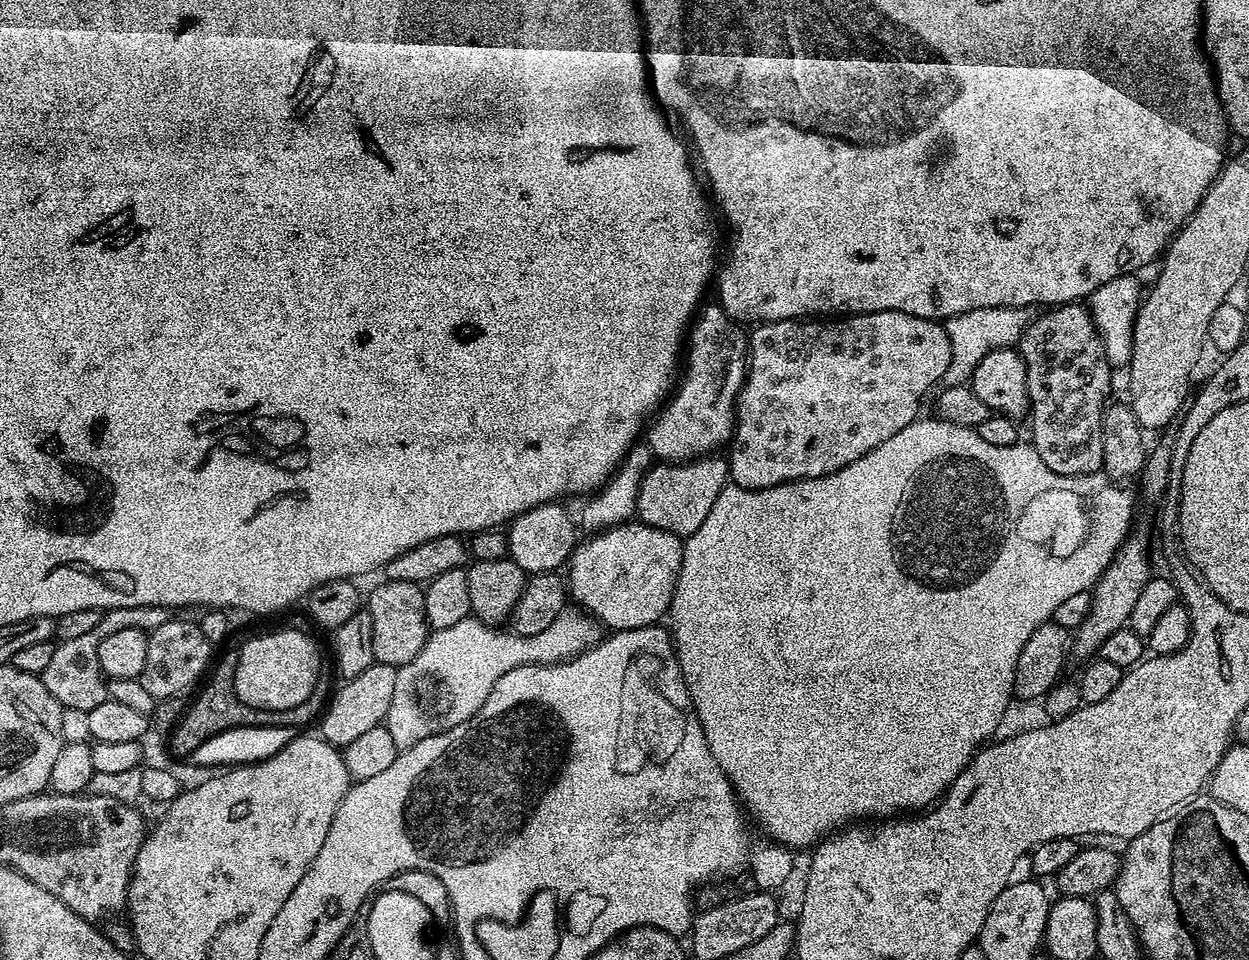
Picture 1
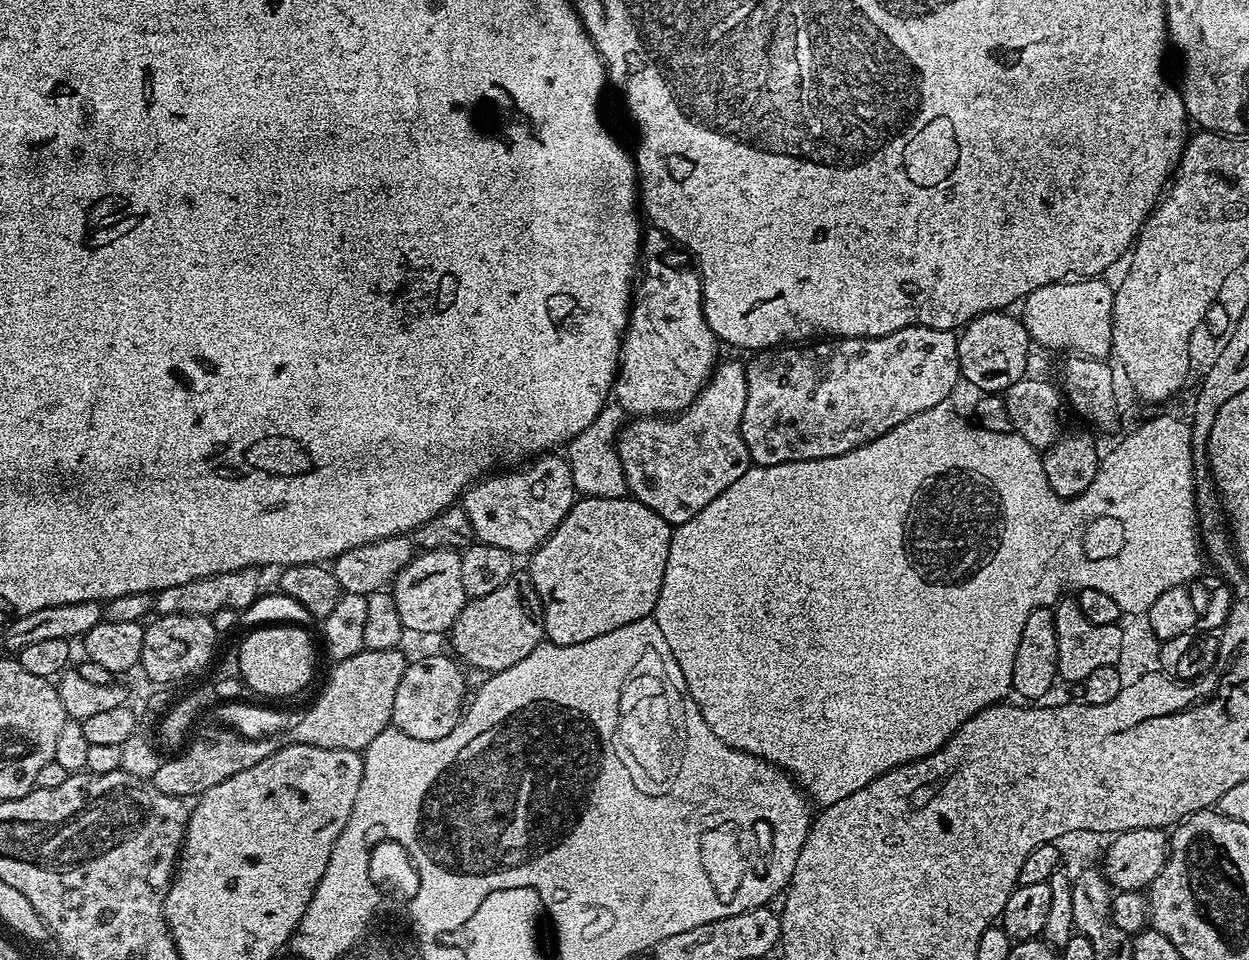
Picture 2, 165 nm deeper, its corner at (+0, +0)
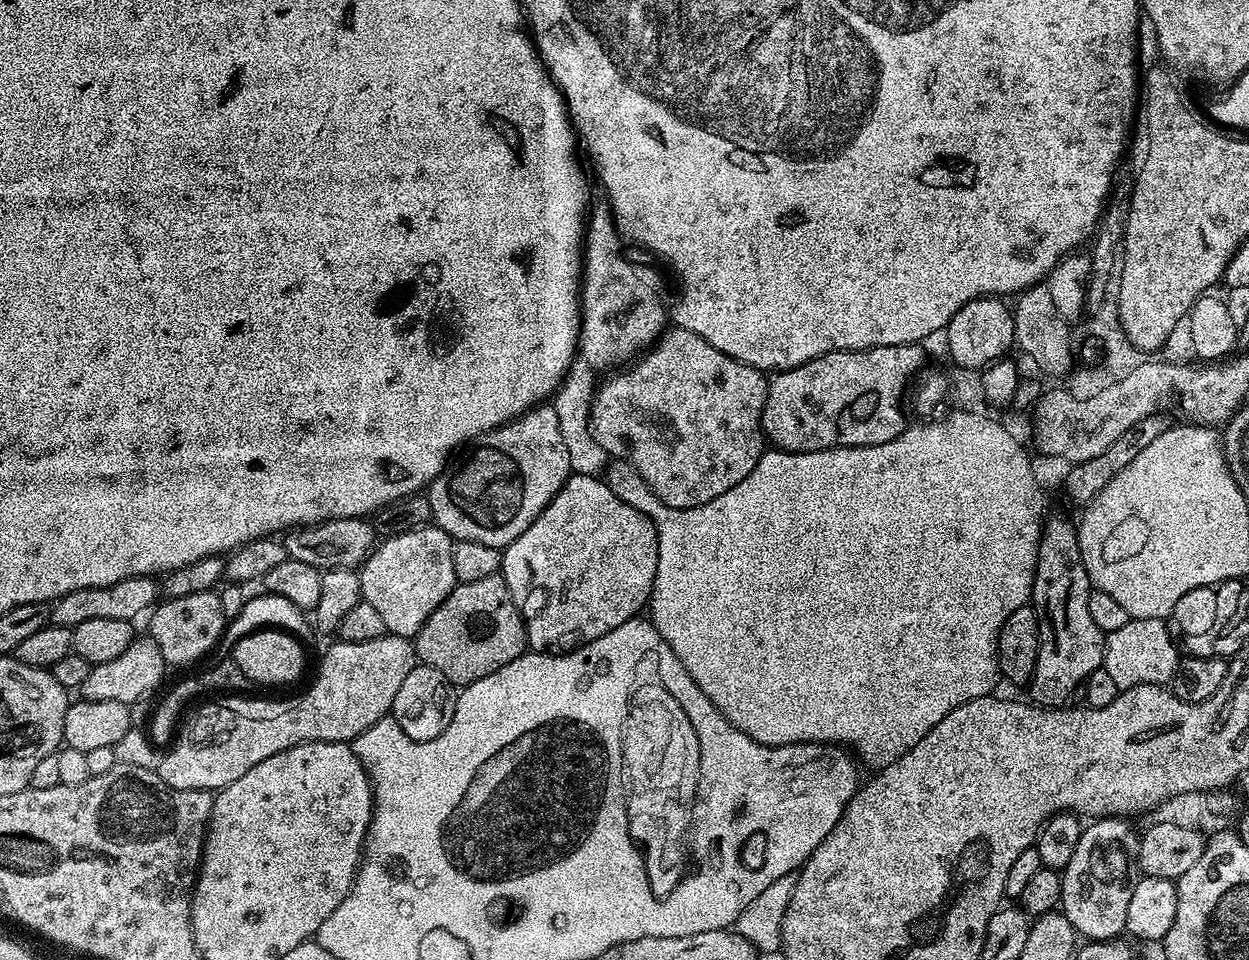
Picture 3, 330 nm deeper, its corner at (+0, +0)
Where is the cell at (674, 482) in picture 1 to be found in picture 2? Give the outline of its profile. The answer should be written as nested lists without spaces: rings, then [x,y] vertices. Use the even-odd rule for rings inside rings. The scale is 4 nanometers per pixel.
[[[725,359],[717,363],[708,383],[704,385],[688,408],[684,408],[671,416],[642,416],[632,418],[621,427],[616,441],[616,449],[622,458],[622,470],[626,474],[628,491],[638,502],[650,506],[658,518],[670,525],[690,522],[726,486],[734,486],[748,468],[753,467],[750,454],[746,450],[746,442],[740,433],[742,426],[742,410],[746,406],[746,386],[748,373],[743,363]]]

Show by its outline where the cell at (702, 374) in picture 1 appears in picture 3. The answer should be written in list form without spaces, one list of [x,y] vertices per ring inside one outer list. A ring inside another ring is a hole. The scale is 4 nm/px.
[[[604,202],[593,203],[586,216],[582,249],[578,352],[597,370],[627,365],[653,347],[666,328],[663,302],[644,285],[643,278],[626,261],[620,260],[620,240],[622,236],[611,207]]]

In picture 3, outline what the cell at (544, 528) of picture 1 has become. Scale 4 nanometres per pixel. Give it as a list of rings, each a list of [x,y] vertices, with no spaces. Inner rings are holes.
[[[548,402],[537,404],[535,408],[523,412],[518,419],[511,420],[510,423],[502,425],[501,428],[491,428],[479,437],[476,446],[477,448],[469,454],[465,464],[449,463],[444,471],[428,485],[426,489],[428,505],[432,508],[432,520],[435,527],[441,528],[447,536],[452,537],[453,541],[486,542],[486,546],[494,546],[503,550],[507,548],[510,542],[514,542],[514,538],[518,538],[518,534],[522,534],[522,530],[526,530],[526,526],[530,526],[534,522],[534,518],[538,518],[538,514],[542,514],[542,510],[546,510],[546,506],[558,494],[558,490],[562,490],[562,486],[568,481],[569,476],[573,475],[570,466],[570,454],[566,454],[566,445],[562,443],[562,430],[558,430],[558,414],[554,414],[552,405]]]

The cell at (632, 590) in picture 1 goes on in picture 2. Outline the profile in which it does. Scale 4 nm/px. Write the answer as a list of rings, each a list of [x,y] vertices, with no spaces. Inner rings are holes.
[[[635,498],[577,499],[526,565],[544,603],[545,637],[557,646],[574,646],[652,616],[666,574],[672,530],[673,525]]]

